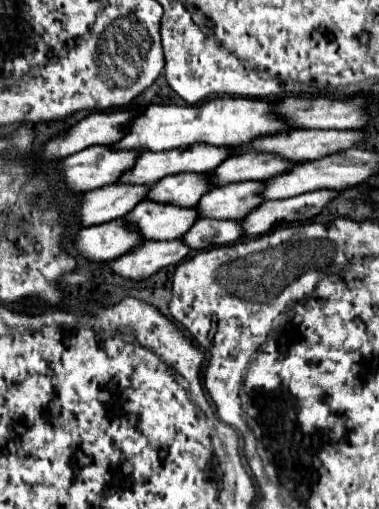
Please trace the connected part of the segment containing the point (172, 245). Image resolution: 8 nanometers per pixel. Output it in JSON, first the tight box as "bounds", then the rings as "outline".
{"bounds":[110,240,190,280],"outline":[[[168,240],[168,242],[144,242],[134,248],[130,254],[110,262],[110,268],[132,280],[144,280],[158,272],[164,266],[178,264],[190,254],[190,246],[182,240]]]}

